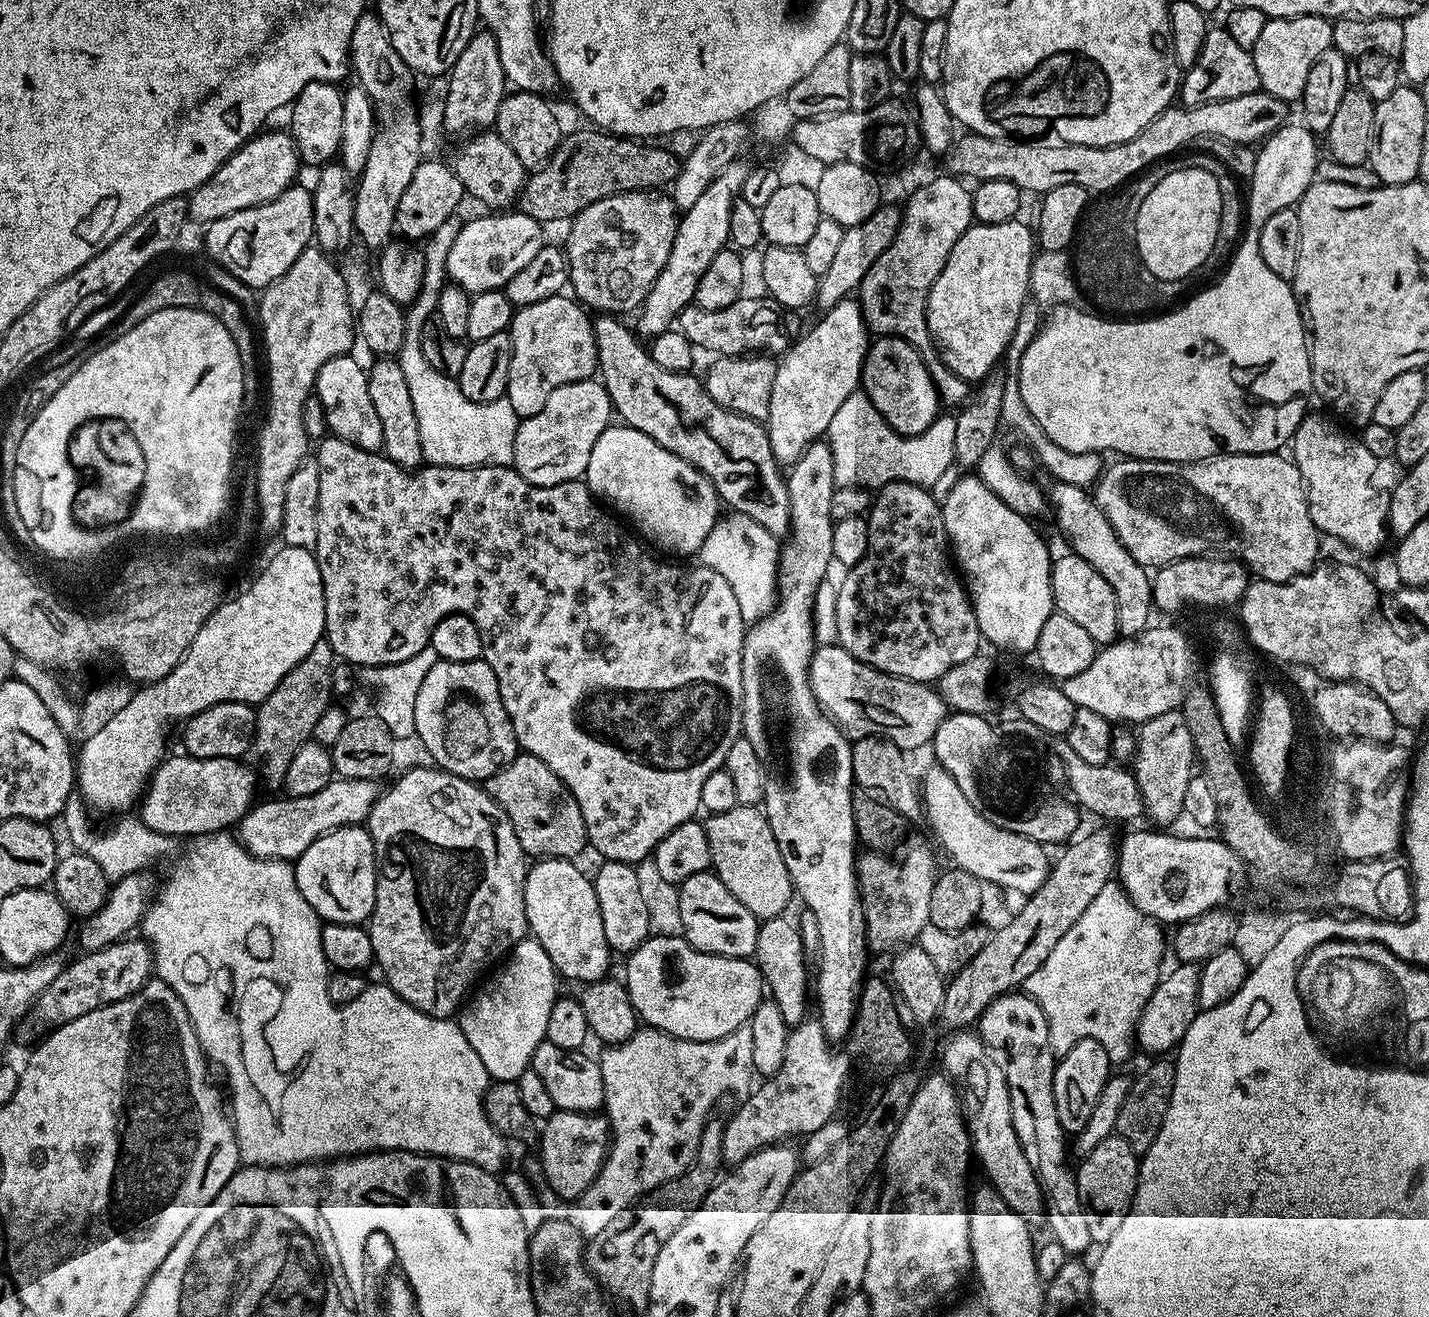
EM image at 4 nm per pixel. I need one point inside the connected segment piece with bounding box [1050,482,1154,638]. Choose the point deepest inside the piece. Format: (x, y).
(1088, 531)

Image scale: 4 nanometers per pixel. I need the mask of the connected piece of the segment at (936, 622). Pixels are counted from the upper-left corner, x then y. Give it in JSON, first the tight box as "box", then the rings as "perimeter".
{"box":[836,482,982,685],"perimeter":[[[894,482],[885,484],[883,488],[875,493],[870,504],[870,511],[867,513],[868,533],[870,542],[868,543],[868,553],[862,558],[862,562],[855,564],[853,568],[847,569],[843,573],[844,581],[836,588],[836,638],[841,648],[845,648],[850,654],[854,654],[856,660],[863,664],[869,664],[872,668],[877,668],[879,672],[885,672],[891,676],[897,676],[903,680],[913,680],[919,684],[931,685],[946,674],[954,666],[961,662],[966,662],[974,658],[981,651],[982,637],[976,609],[973,608],[971,599],[954,567],[953,557],[950,555],[950,541],[948,539],[948,526],[945,513],[942,511],[942,504],[932,497],[933,493],[929,489],[911,484],[910,482]]]}

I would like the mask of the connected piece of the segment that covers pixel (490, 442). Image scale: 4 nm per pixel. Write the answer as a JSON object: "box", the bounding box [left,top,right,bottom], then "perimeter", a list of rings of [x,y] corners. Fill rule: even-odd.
{"box":[398,302,518,468],"perimeter":[[[424,302],[411,305],[405,315],[406,334],[398,353],[402,366],[402,374],[406,377],[406,386],[410,386],[410,398],[414,402],[414,414],[418,414],[418,434],[422,434],[422,454],[429,465],[450,466],[451,468],[483,468],[486,464],[511,465],[514,454],[514,434],[518,417],[514,406],[510,406],[508,399],[494,402],[470,402],[466,394],[462,394],[459,383],[446,374],[438,374],[430,362],[422,354],[420,345],[420,327],[427,322],[430,308]]]}

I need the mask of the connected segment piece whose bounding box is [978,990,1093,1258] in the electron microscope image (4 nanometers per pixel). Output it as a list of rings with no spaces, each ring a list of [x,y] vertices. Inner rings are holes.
[[[1013,990],[1004,996],[999,996],[997,1000],[990,1002],[988,1009],[980,1015],[978,1035],[1006,1074],[1014,1134],[1018,1134],[1018,1142],[1022,1142],[1022,1154],[1026,1154],[1026,1162],[1030,1162],[1030,1170],[1034,1170],[1041,1189],[1046,1193],[1046,1212],[1048,1208],[1048,1228],[1052,1231],[1049,1232],[1051,1239],[1056,1240],[1058,1246],[1062,1246],[1062,1250],[1068,1252],[1069,1257],[1079,1257],[1084,1254],[1080,1252],[1086,1251],[1087,1248],[1091,1249],[1093,1243],[1086,1223],[1086,1210],[1082,1206],[1082,1198],[1078,1198],[1076,1173],[1071,1167],[1068,1169],[1070,1144],[1069,1141],[1068,1144],[1064,1141],[1066,1133],[1062,1122],[1058,1122],[1058,1106],[1054,1102],[1054,1053],[1048,1043],[1048,1023],[1043,1010],[1040,1009],[1040,1003],[1020,990]]]

